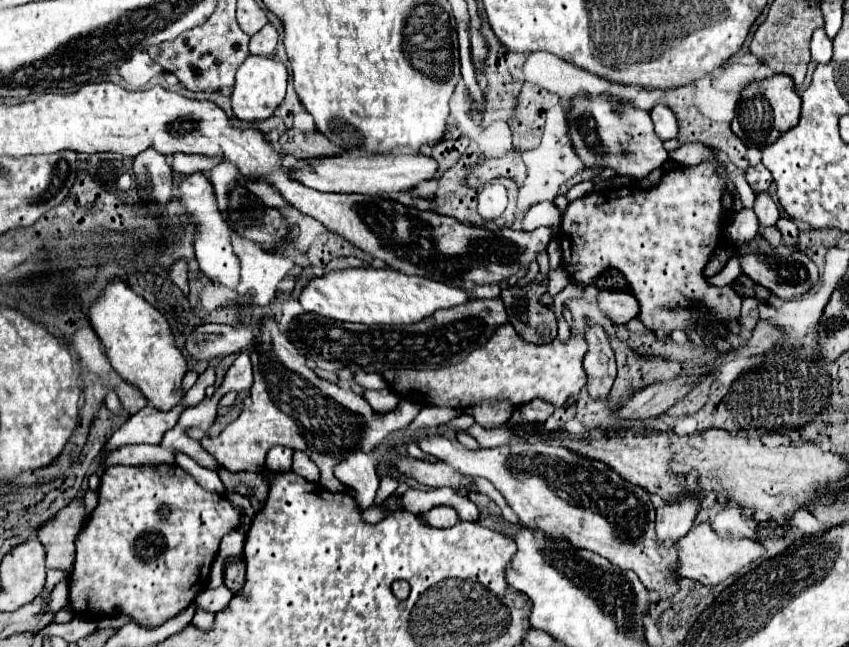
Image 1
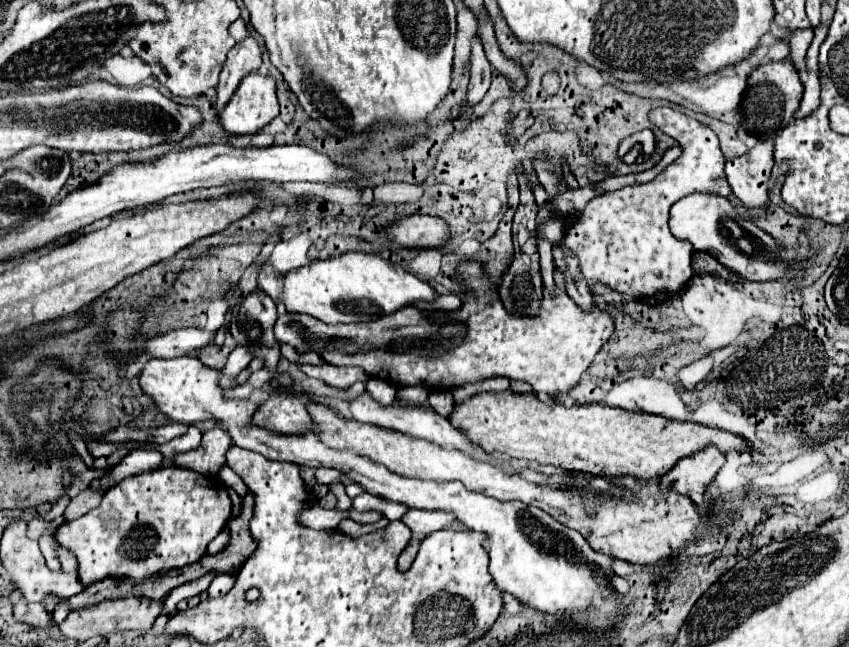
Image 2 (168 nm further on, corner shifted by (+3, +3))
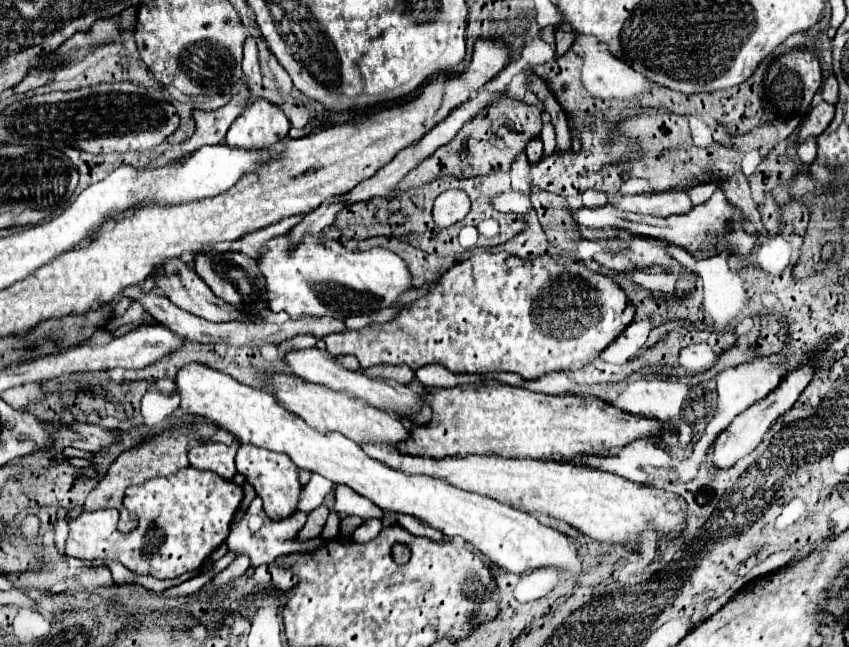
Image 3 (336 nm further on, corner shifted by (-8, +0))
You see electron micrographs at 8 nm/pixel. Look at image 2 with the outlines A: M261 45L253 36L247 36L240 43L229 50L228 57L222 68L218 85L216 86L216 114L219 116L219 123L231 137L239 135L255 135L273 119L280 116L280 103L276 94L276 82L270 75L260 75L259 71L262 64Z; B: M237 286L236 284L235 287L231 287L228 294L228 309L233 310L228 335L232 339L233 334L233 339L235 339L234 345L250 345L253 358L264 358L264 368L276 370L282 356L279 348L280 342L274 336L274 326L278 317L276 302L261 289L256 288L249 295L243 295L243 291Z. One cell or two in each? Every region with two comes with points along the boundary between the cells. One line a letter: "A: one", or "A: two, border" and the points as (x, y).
A: two, border (256, 72), (250, 72), (239, 83), (230, 99), (218, 114)
B: one

